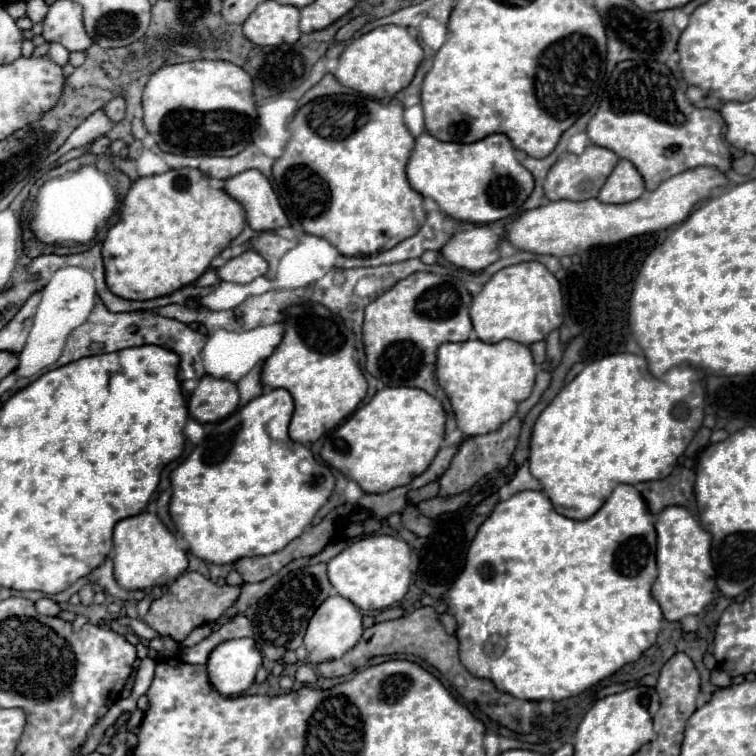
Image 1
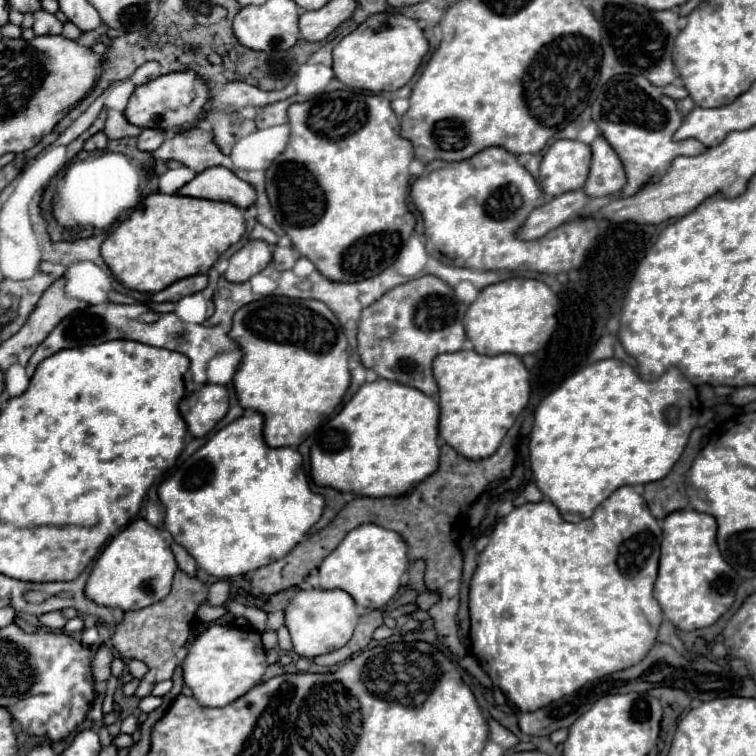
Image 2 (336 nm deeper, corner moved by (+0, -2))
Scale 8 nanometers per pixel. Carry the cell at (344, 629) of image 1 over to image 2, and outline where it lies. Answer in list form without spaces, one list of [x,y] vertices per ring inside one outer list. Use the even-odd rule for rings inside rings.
[[[299,590],[285,604],[285,626],[289,628],[293,650],[303,658],[315,658],[343,648],[357,626],[359,614],[353,598],[345,590]]]

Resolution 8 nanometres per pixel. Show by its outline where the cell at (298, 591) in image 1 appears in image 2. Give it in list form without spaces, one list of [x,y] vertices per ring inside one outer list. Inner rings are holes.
[[[275,610],[275,612],[269,612],[269,618],[267,618],[267,632],[275,632],[279,630],[281,626],[285,626],[285,612],[283,610]]]

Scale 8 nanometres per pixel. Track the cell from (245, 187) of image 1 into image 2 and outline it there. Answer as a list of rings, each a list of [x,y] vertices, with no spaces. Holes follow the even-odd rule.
[[[215,166],[197,174],[191,182],[187,182],[179,190],[179,194],[193,198],[207,198],[207,200],[223,200],[243,210],[247,210],[257,202],[255,188],[223,166]]]

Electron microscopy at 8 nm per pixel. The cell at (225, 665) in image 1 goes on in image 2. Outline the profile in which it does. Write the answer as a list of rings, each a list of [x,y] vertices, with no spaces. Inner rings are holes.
[[[211,624],[189,646],[189,654],[183,662],[183,680],[193,690],[193,696],[197,702],[201,702],[201,706],[215,708],[227,706],[249,692],[255,684],[261,682],[265,668],[265,646],[257,630]]]

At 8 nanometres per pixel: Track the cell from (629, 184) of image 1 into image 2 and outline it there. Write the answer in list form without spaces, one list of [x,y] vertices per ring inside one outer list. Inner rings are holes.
[[[601,136],[595,138],[595,142],[591,144],[591,150],[593,150],[593,160],[591,160],[589,180],[583,186],[585,194],[589,198],[619,194],[623,190],[627,178],[625,178],[623,164],[617,158],[615,150]]]

